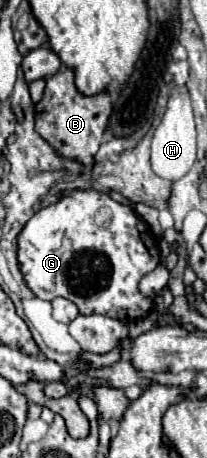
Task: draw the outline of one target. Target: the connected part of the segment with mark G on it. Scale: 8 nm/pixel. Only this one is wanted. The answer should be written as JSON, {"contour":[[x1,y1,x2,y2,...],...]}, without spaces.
{"contour":[[73,190,59,202,41,208,17,236,17,262,25,284,41,300,63,296,77,304,81,314,103,314,121,322,133,322,153,310,153,298,139,292,139,280,159,264,155,238,133,208,111,200,105,192]]}

